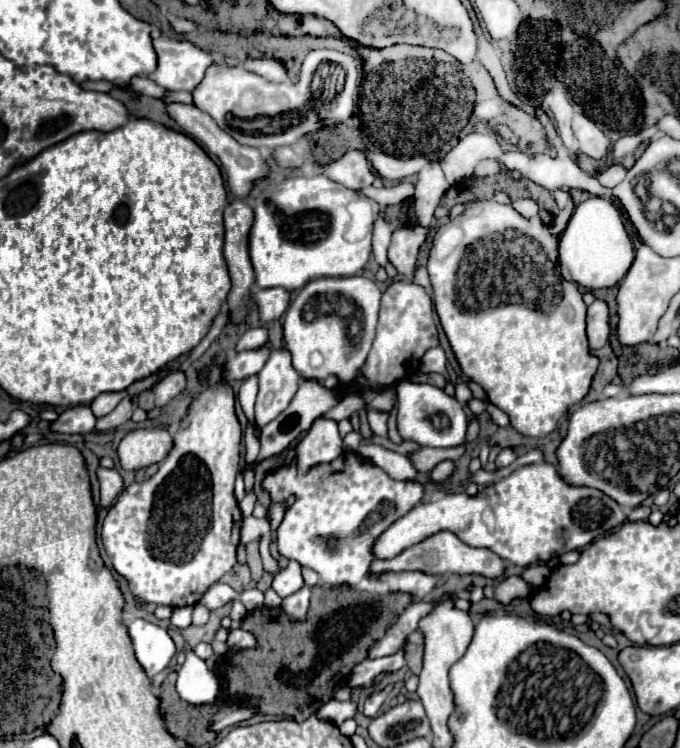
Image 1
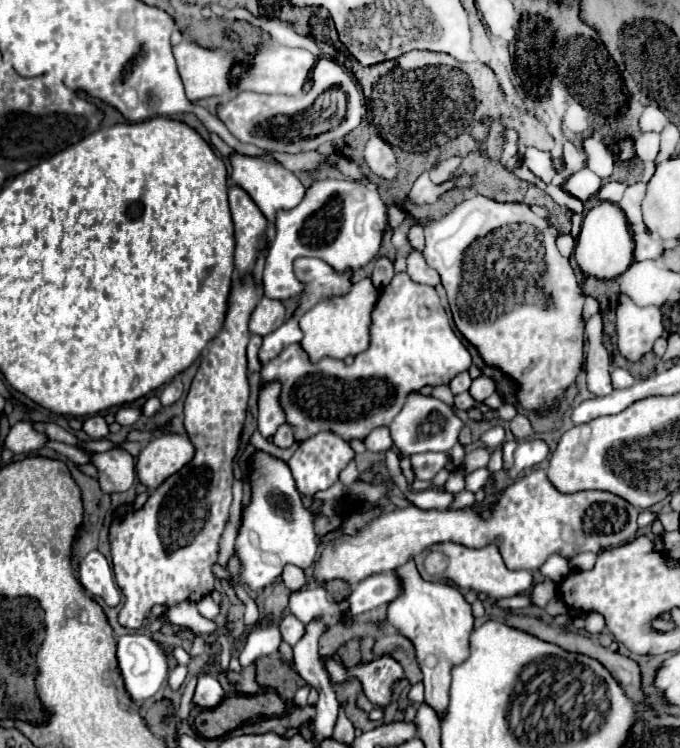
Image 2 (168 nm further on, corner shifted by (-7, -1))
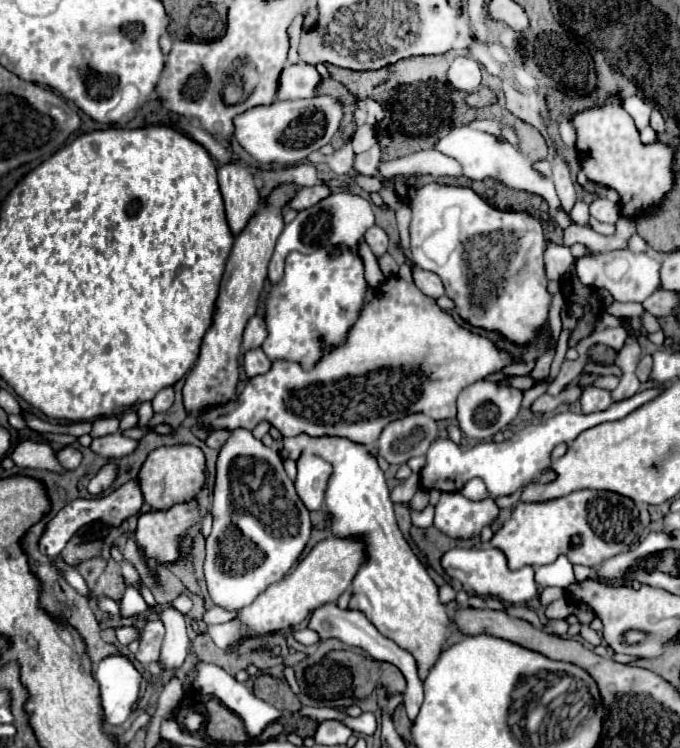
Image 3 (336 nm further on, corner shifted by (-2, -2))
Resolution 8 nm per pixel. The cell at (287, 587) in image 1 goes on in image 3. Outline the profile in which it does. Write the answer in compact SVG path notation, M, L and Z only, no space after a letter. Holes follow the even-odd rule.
M330 603L330 605L322 605L322 609L314 609L314 613L310 613L308 617L308 627L312 631L316 631L320 635L320 639L340 639L352 647L360 647L364 649L370 657L378 659L378 661L388 661L392 665L396 665L406 681L408 681L408 687L404 691L404 707L406 707L406 713L408 713L408 719L414 721L414 717L418 715L418 709L422 707L422 697L424 697L424 687L422 687L422 681L416 673L416 661L414 657L398 647L394 641L390 641L388 637L384 637L382 633L378 633L378 629L368 621L368 617L364 613L358 613L358 609L340 609L336 603Z

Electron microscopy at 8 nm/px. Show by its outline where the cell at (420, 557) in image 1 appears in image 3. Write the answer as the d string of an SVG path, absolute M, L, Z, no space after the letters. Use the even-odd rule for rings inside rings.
M454 547L446 551L440 559L442 569L448 573L450 579L456 579L474 595L480 597L496 597L510 605L520 605L530 601L538 595L538 587L534 581L534 569L522 567L518 571L510 571L506 567L506 557L500 549L494 547L480 547L480 549L466 549L466 547Z

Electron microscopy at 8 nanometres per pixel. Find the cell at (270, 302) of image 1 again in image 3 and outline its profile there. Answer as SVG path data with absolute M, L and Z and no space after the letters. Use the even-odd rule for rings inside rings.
M254 315L254 317L248 321L246 329L244 329L242 347L244 347L244 351L256 349L256 347L260 347L260 345L264 343L264 339L266 339L266 321L264 321L264 317Z

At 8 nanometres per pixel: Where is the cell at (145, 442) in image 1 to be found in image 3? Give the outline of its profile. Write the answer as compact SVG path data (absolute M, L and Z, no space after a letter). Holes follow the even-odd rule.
M164 445L150 451L146 461L138 471L138 483L144 495L144 501L152 509L168 509L178 501L188 501L194 493L200 493L204 483L206 459L200 447L196 445Z

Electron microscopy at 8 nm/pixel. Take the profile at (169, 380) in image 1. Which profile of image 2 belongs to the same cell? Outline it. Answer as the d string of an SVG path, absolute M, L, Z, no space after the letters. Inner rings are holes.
M175 378L173 382L169 382L167 386L163 386L161 394L159 394L159 400L161 400L161 406L171 406L175 404L179 398L181 398L181 392L183 392L183 384L179 378Z

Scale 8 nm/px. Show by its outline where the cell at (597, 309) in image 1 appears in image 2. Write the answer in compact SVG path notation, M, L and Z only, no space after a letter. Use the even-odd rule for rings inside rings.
M595 314L587 320L587 388L593 396L607 396L611 386L611 358L603 344L603 320Z

